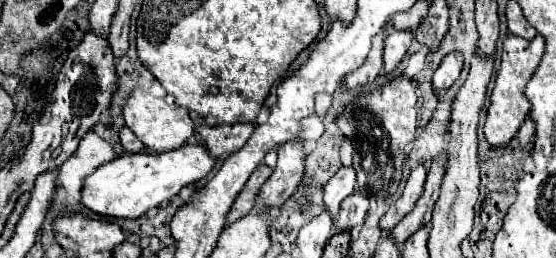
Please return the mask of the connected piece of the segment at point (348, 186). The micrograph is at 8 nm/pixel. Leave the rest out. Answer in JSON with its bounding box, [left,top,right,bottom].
[324,166,356,218]

